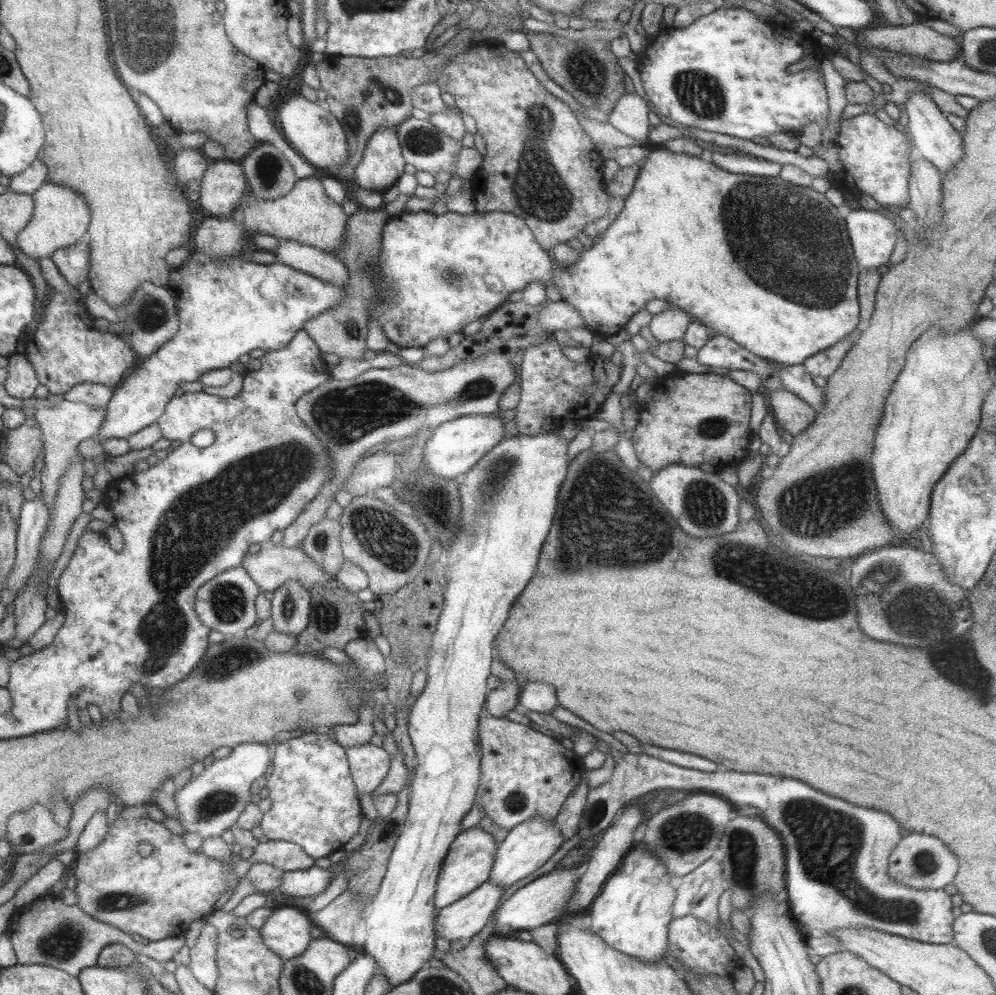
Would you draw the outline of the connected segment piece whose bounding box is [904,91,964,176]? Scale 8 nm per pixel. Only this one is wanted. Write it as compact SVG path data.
M916 91L910 95L904 106L906 106L906 114L908 114L908 130L915 152L933 164L943 176L950 174L951 169L964 157L963 134L952 127L946 114L940 111L924 91Z

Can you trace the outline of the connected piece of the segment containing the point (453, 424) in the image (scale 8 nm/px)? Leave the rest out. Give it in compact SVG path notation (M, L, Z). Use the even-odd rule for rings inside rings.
M501 411L490 414L473 414L455 418L438 425L427 440L423 454L423 467L438 478L460 479L487 452L490 452L505 438L505 423L500 418Z

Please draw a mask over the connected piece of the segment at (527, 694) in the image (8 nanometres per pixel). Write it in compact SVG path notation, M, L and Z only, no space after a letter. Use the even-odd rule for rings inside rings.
M539 680L524 681L523 683L520 686L519 709L550 715L559 706L554 686L542 684Z

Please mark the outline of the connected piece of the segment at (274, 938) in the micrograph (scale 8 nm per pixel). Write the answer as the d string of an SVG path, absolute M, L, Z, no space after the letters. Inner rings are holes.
M286 906L274 911L259 931L264 944L288 960L300 956L309 947L313 925L304 908Z

